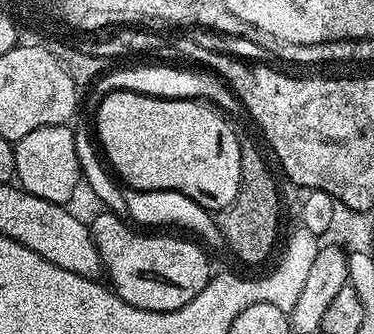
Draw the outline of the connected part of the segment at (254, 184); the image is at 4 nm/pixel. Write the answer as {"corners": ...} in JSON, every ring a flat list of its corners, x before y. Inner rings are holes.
{"corners":[[239,137,240,144,240,188,236,200,223,210,217,211,218,227,226,241,225,249,231,250,242,262,262,262,274,250,278,238,278,186,258,151,258,146,250,138]]}

